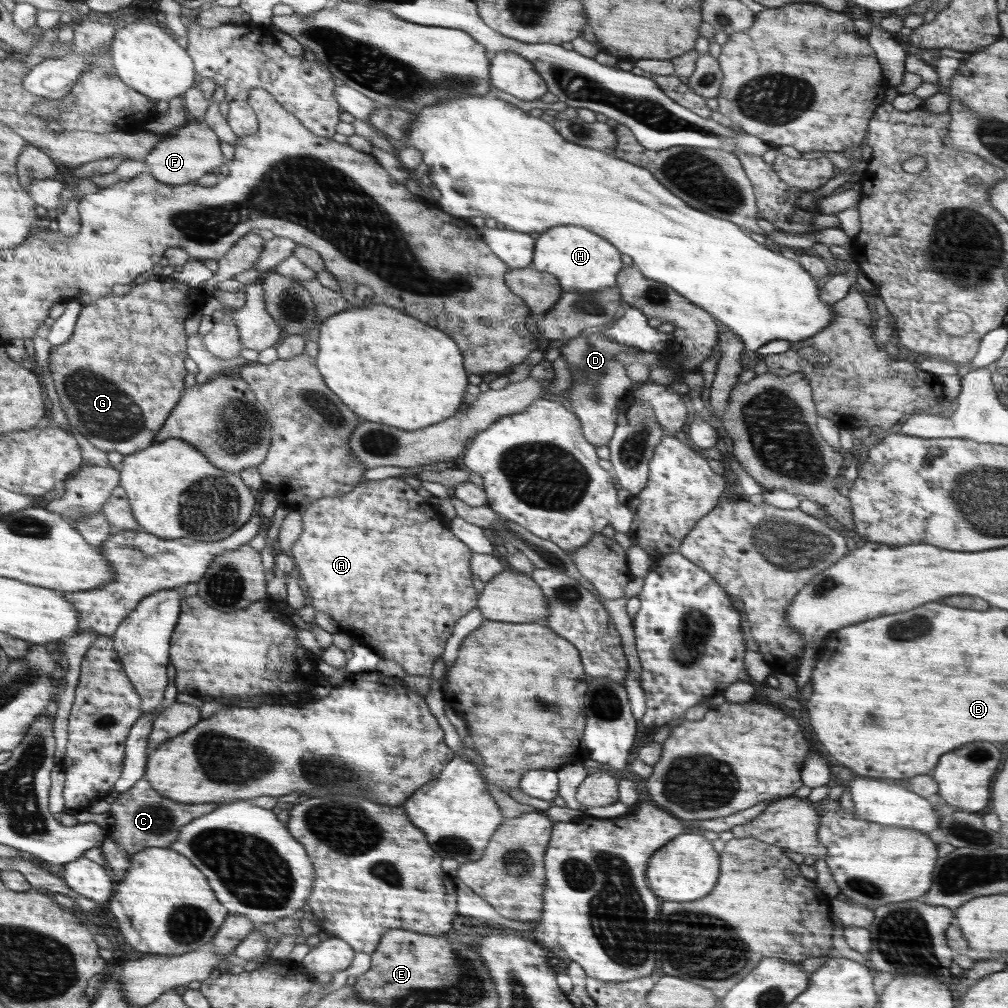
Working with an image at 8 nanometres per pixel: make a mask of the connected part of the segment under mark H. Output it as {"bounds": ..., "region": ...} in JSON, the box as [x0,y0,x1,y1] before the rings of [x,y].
{"bounds":[530,226,624,293],"region":[[[554,226],[535,239],[530,266],[539,272],[553,274],[564,293],[595,291],[616,286],[617,274],[624,268],[620,254],[610,242],[586,228]]]}

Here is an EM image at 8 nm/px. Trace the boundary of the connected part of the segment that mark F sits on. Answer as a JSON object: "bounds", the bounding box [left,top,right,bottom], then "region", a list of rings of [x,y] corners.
{"bounds":[143,121,222,185],"region":[[[187,121],[182,127],[172,132],[167,139],[160,141],[143,159],[146,170],[167,185],[185,185],[196,182],[210,172],[214,166],[222,164],[222,152],[218,136],[214,140],[214,132],[205,122]]]}

